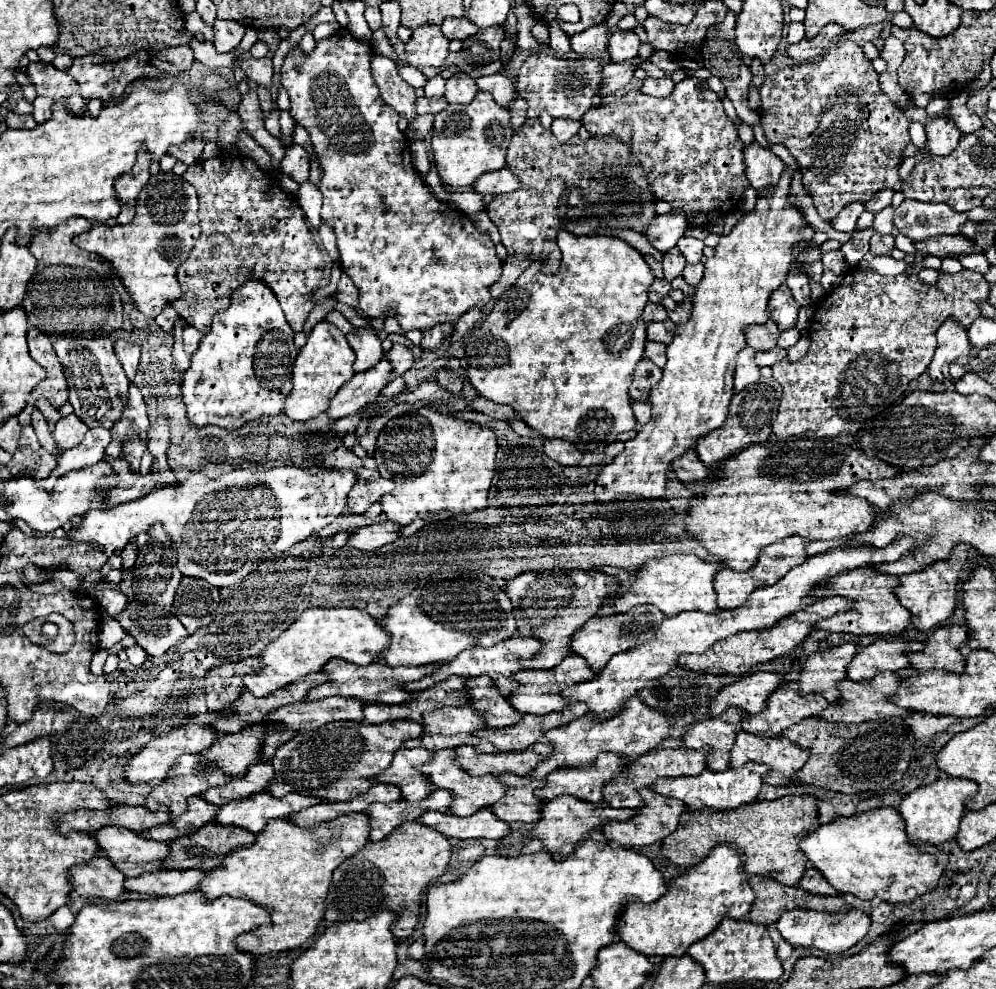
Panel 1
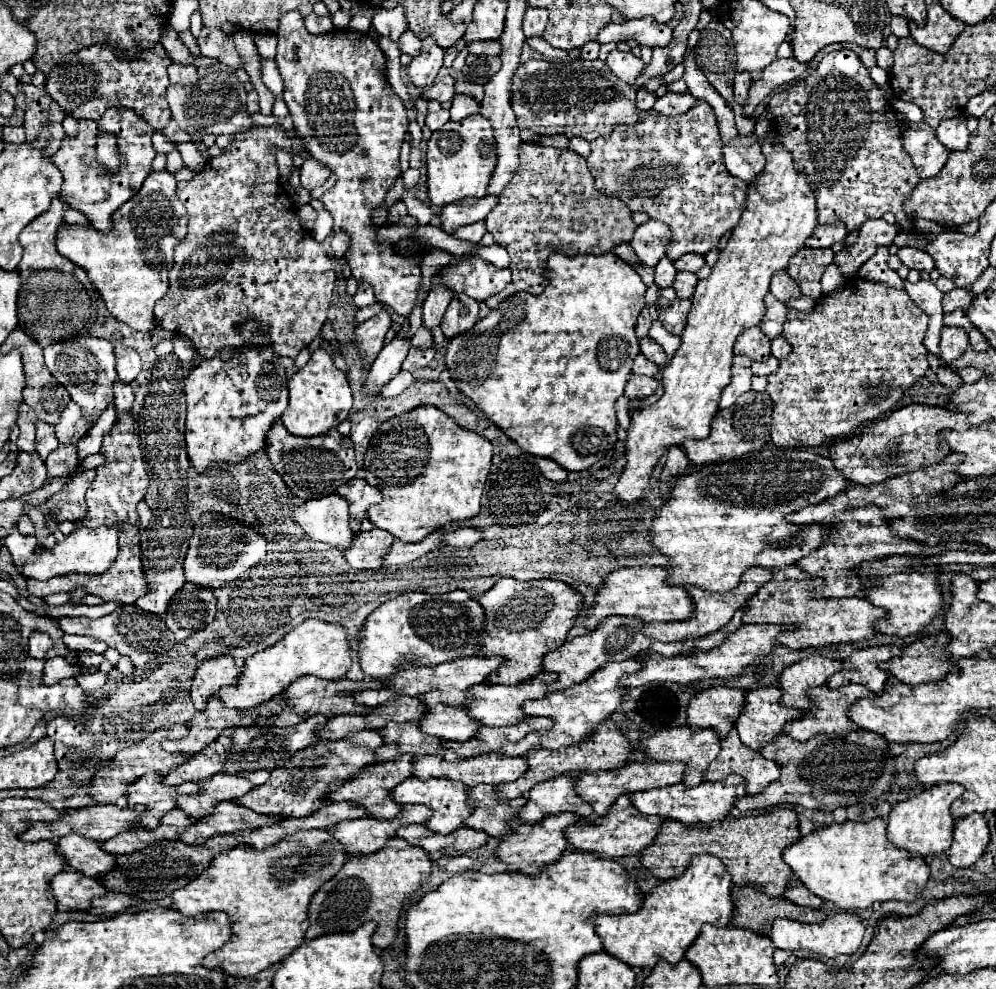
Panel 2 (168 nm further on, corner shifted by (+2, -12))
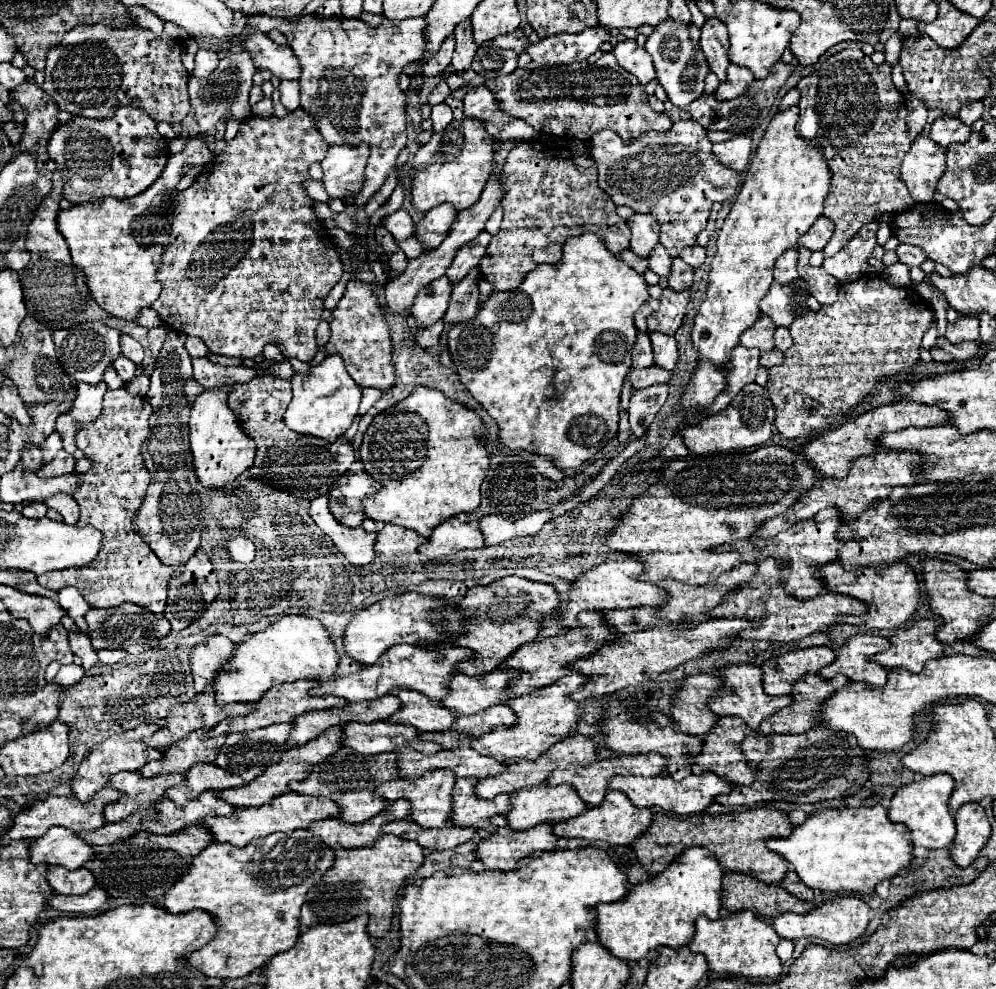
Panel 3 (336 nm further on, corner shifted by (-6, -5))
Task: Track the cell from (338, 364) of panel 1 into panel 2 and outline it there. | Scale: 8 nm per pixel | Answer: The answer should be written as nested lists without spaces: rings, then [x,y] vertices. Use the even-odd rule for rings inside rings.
[[[321,347],[311,355],[309,363],[289,379],[287,389],[289,389],[289,405],[283,411],[281,421],[285,429],[297,437],[325,435],[329,429],[337,427],[347,419],[347,413],[353,403],[351,387],[345,379],[345,373],[341,373],[335,367],[331,355]]]

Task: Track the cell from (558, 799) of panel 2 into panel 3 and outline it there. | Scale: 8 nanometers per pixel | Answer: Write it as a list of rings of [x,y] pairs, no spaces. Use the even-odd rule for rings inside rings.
[[[539,784],[531,788],[523,788],[521,792],[511,794],[511,810],[507,812],[509,826],[513,830],[527,830],[533,828],[541,822],[563,822],[567,818],[575,818],[587,810],[587,804],[579,798],[575,788],[569,784],[559,784],[559,786],[549,786],[549,784]]]

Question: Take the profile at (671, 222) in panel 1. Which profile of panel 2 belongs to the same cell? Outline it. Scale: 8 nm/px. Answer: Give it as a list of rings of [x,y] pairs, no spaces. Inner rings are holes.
[[[653,219],[639,225],[631,239],[631,247],[635,255],[643,265],[649,267],[653,267],[653,263],[657,263],[665,255],[667,243],[669,243],[669,227]]]

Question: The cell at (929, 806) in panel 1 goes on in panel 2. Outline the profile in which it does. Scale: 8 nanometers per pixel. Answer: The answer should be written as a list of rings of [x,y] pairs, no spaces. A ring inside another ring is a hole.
[[[933,785],[919,795],[913,795],[897,805],[893,805],[887,819],[887,839],[911,853],[919,855],[937,855],[951,847],[953,839],[953,817],[949,813],[951,803],[963,793],[961,785]]]

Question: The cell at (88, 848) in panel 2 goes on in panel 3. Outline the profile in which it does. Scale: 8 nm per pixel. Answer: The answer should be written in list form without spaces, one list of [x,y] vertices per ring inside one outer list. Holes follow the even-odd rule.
[[[49,828],[45,836],[31,842],[33,864],[47,862],[67,870],[77,870],[93,856],[93,846],[85,844],[85,840],[69,828]]]

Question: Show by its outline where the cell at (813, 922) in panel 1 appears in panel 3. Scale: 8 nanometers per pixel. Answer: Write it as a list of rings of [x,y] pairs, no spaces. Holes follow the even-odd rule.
[[[837,896],[827,898],[823,906],[815,908],[809,914],[793,914],[785,912],[775,918],[773,928],[781,938],[797,940],[797,938],[821,938],[831,944],[851,944],[853,940],[861,938],[869,924],[869,906],[857,896]]]

